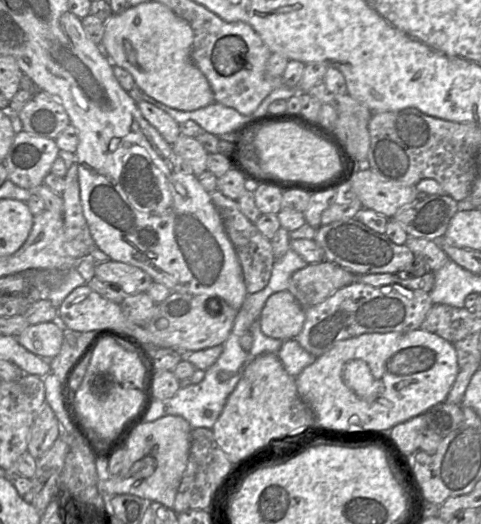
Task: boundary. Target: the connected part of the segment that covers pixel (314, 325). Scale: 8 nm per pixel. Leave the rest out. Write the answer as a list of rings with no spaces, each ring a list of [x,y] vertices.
[[[360,282],[344,286],[323,302],[305,310],[304,325],[295,340],[317,358],[338,342],[362,334],[409,332],[420,329],[433,306],[429,293],[399,288],[404,287],[373,287]]]

